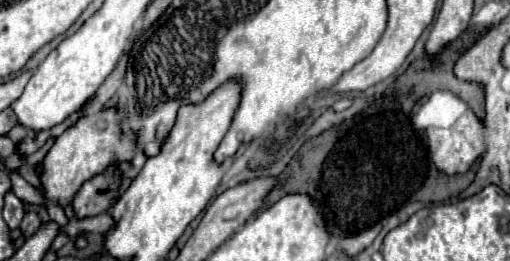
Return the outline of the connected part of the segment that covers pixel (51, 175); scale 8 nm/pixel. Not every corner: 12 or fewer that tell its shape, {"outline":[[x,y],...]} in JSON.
{"outline":[[122,112],[80,118],[38,166],[66,208],[86,180],[132,158]]}

